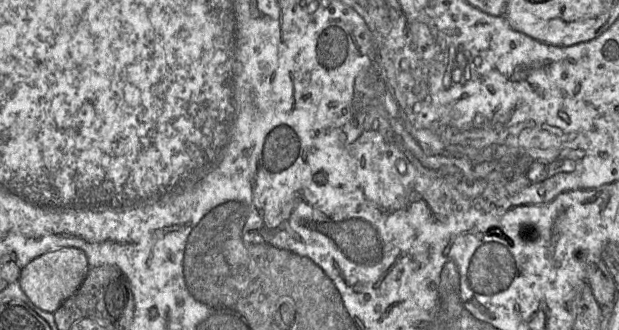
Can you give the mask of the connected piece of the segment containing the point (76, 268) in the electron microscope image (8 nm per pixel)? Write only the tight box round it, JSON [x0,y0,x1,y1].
[18,247,90,313]

